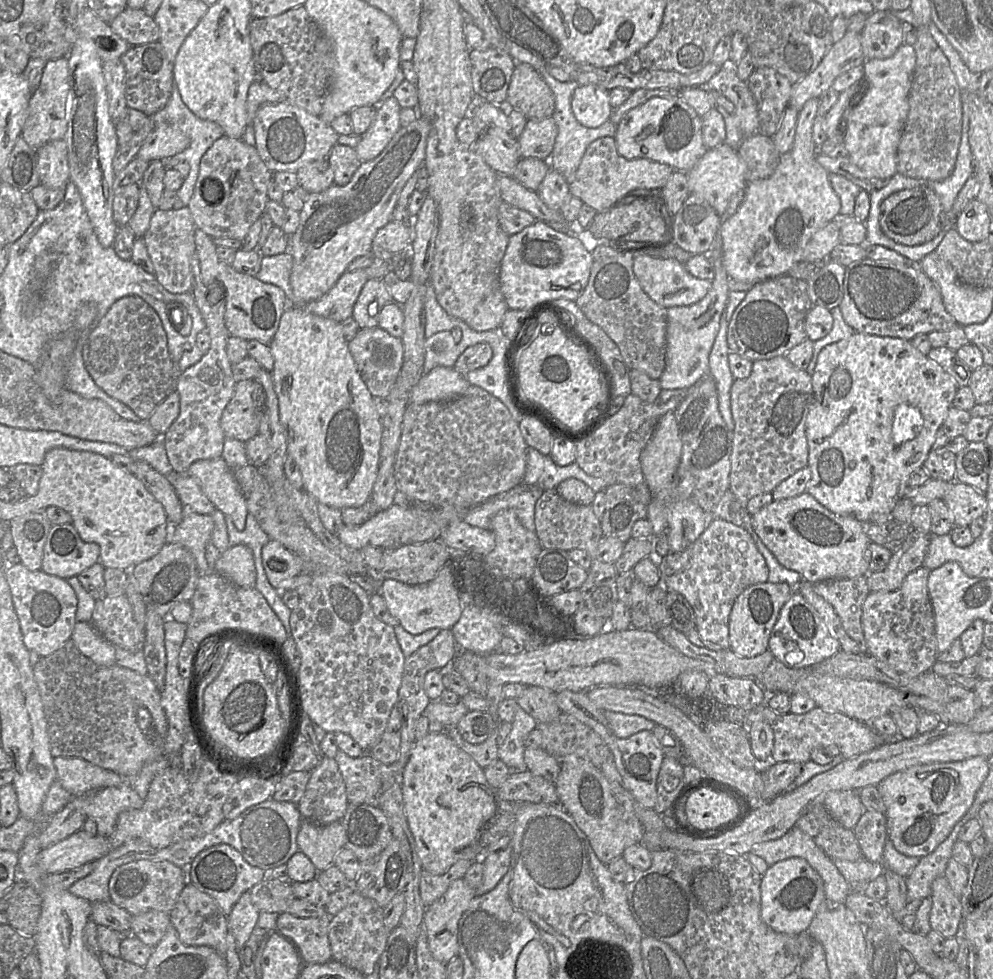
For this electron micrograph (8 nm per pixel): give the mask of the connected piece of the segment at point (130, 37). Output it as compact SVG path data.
M126 7L111 23L111 29L131 46L156 42L160 30L154 18L143 9Z

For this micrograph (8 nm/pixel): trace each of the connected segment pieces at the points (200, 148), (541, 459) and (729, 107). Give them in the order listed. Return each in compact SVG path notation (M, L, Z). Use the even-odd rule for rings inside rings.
M175 83L173 84L171 96L169 98L168 103L163 109L155 113L152 116L152 119L154 121L155 127L158 124L164 122L177 125L179 129L190 139L190 145L188 146L187 149L185 149L181 153L174 155L170 159L167 159L165 162L166 168L173 168L176 164L180 162L186 162L190 166L190 171L188 173L188 176L185 178L182 186L176 191L179 200L183 202L183 204L185 204L186 206L193 194L194 186L199 173L201 158L210 149L210 147L214 144L216 140L222 138L225 135L224 130L218 123L208 120L203 120L197 117L194 113L192 113L182 101L181 95Z
M527 449L527 464L523 483L533 484L542 490L555 490L557 485L568 478L577 478L587 484L595 493L605 491L610 486L601 479L593 477L574 461L569 465L557 465L550 455L542 454L537 449Z
M727 62L721 66L705 85L715 98L715 108L724 118L726 137L724 143L738 150L742 142L752 134L758 132L759 119L756 100L748 88L747 81L742 81L737 76L736 65Z

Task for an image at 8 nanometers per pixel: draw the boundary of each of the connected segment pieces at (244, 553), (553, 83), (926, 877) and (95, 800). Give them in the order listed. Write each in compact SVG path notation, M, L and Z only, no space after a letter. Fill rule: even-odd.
M246 545L231 546L221 553L214 564L214 570L238 586L255 586L254 558L251 549Z
M542 72L540 74L545 79L546 83L551 88L555 96L555 110L552 118L557 124L558 134L555 139L553 151L549 157L550 168L553 168L561 173L568 184L570 184L574 180L576 170L587 147L598 138L605 136L614 137L618 125L612 123L609 120L597 128L589 128L583 126L576 119L572 109L573 94L575 90L581 85L576 81L564 82L556 78L553 79L553 77L547 72Z
M960 820L932 853L919 859L917 866L906 877L907 903L930 897L933 881L945 874L948 861L952 857L953 845L958 840L959 822Z
M123 782L118 787L107 787L84 793L87 818L92 818L97 825L97 835L107 837L115 829L118 815L125 810L139 809L144 800L128 784Z

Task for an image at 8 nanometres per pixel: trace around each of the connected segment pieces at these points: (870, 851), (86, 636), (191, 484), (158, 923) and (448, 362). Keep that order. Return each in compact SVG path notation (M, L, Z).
M866 810L854 827L863 858L874 863L882 862L887 838L886 815Z
M77 621L70 639L83 655L96 664L116 664L115 646L105 639L91 622Z
M177 472L165 476L172 484L186 512L211 515L216 510L216 507L204 494L195 478Z
M150 910L135 914L131 919L131 934L154 949L165 935L170 923L169 914L161 911Z
M440 331L425 339L424 373L437 366L453 367L458 346L450 331Z

